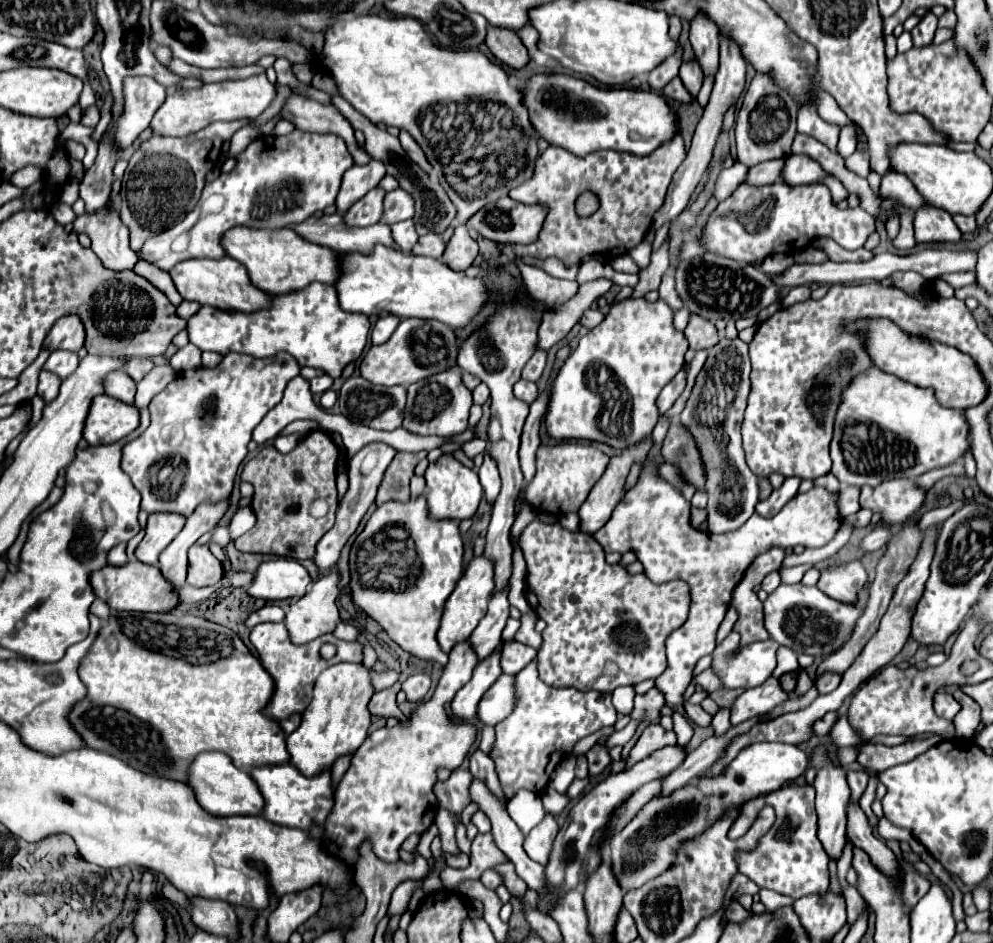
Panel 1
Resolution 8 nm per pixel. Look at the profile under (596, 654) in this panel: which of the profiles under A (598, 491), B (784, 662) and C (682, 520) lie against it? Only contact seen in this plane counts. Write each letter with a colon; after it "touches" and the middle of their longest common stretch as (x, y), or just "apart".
A: touches (586, 533)
B: apart
C: touches (685, 619)

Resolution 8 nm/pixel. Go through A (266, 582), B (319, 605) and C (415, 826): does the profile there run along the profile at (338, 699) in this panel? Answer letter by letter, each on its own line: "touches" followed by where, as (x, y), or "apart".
A: apart
B: apart
C: touches (360, 744)

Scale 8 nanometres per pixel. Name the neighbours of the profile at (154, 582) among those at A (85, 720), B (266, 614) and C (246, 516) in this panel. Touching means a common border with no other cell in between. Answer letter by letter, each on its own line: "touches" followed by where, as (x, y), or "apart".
A: touches (138, 610)
B: apart
C: apart

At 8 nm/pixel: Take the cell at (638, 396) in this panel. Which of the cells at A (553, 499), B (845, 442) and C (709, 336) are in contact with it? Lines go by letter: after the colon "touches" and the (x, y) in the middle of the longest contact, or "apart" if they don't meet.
A: touches (575, 440)
B: apart
C: touches (686, 339)

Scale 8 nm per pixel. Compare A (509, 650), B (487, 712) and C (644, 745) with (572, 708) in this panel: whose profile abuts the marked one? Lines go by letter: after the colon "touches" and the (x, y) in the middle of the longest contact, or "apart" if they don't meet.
A: touches (525, 666)
B: touches (514, 702)
C: apart

